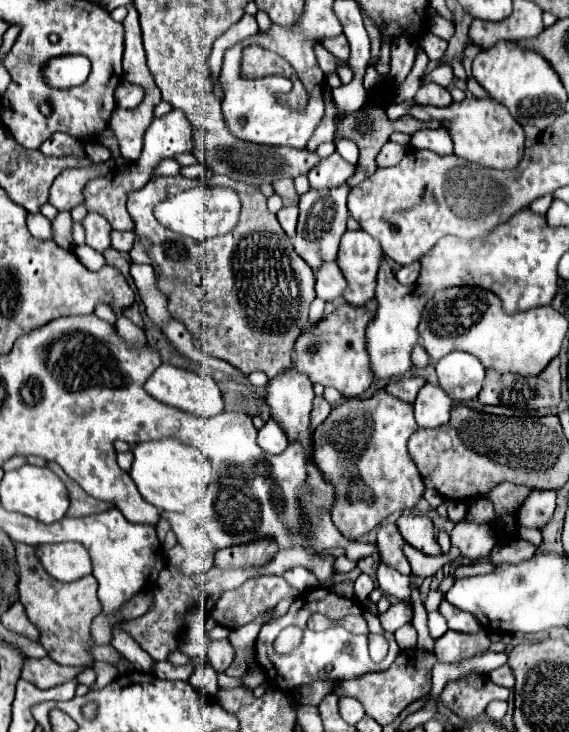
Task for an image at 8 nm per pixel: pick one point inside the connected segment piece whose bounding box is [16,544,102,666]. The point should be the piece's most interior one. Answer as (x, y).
(64, 612)

